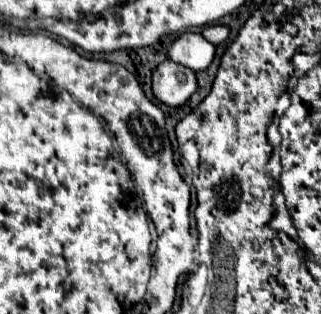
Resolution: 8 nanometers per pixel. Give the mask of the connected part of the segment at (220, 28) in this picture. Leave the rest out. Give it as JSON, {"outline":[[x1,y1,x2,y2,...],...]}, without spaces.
{"outline":[[215,24,215,26,207,26,203,32,201,32,211,44,221,44,221,42,225,42,227,38,229,38,229,28,227,26,223,26,223,24]]}

